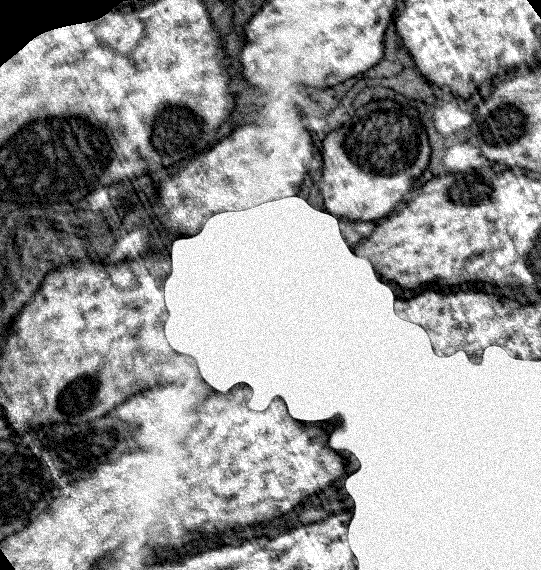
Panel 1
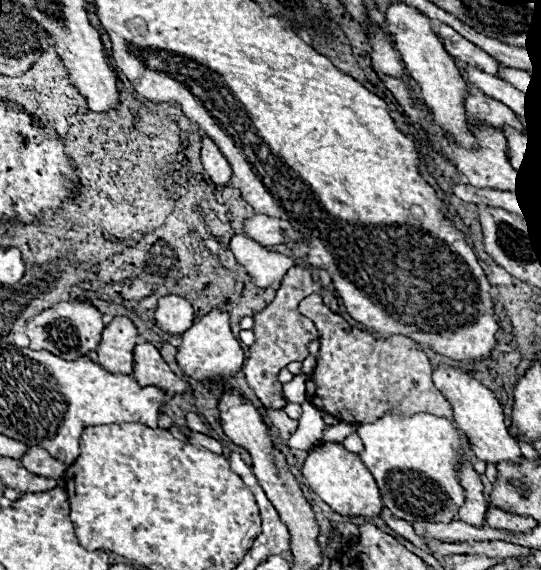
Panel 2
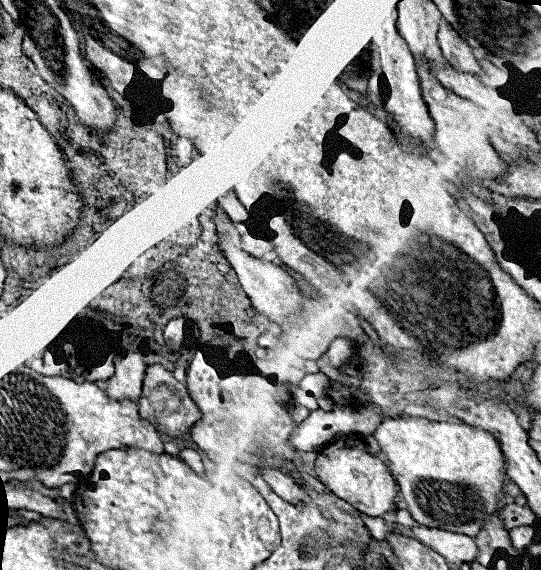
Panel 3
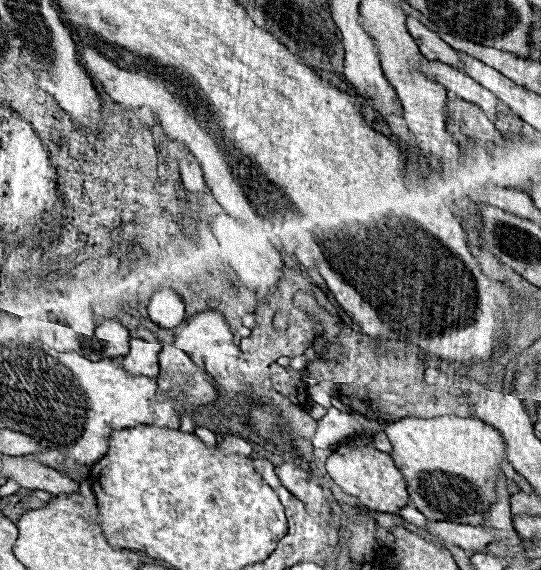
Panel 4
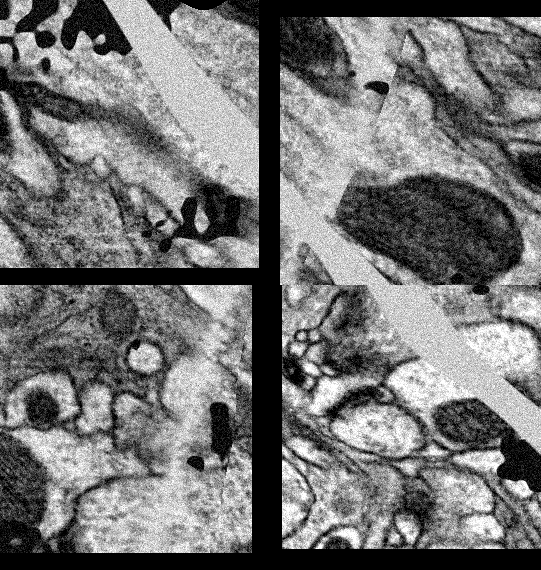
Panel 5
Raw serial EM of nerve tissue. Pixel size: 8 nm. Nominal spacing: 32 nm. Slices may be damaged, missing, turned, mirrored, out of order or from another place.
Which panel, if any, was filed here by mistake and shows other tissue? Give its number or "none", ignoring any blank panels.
1

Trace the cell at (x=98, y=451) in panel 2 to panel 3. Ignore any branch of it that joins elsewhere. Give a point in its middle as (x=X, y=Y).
(x=151, y=517)

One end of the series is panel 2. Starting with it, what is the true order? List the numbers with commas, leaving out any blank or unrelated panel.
2, 4, 5, 3

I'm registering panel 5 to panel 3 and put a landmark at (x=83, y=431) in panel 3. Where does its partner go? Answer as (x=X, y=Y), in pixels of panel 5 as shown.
(x=58, y=479)

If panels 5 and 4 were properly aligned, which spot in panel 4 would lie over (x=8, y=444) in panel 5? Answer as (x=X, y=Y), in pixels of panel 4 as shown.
(x=56, y=367)

